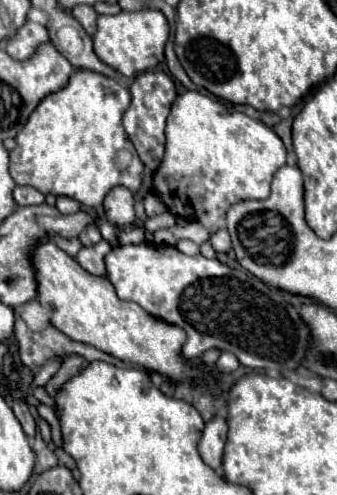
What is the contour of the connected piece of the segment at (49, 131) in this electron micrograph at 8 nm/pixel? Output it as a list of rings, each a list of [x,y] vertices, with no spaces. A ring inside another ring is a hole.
[[[80,69],[72,73],[66,87],[46,95],[38,107],[32,111],[30,119],[26,121],[26,127],[16,135],[16,147],[10,151],[10,175],[16,181],[16,185],[30,185],[38,189],[40,193],[56,195],[56,197],[70,197],[76,199],[86,209],[100,209],[102,199],[114,185],[124,185],[132,193],[140,189],[142,177],[144,177],[144,165],[138,159],[134,145],[130,143],[124,127],[122,127],[122,115],[130,105],[130,93],[114,79],[100,75],[96,71]],[[120,149],[126,149],[132,153],[132,161],[126,169],[116,167],[116,153]]]

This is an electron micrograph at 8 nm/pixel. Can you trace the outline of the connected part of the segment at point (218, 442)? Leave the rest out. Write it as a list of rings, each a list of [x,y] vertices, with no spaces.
[[[214,417],[212,421],[206,423],[202,437],[198,441],[198,453],[200,453],[202,461],[208,467],[212,467],[218,475],[222,473],[222,451],[224,451],[224,443],[226,443],[226,433],[228,433],[226,419]]]

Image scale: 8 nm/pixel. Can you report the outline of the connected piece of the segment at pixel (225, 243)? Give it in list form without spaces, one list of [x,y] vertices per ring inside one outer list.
[[[226,229],[214,231],[212,237],[210,237],[210,243],[212,243],[212,247],[216,251],[228,251],[230,249],[230,235],[228,235],[228,231]]]

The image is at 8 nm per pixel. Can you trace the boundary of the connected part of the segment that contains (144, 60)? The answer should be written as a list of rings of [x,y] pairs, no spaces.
[[[156,9],[120,11],[118,15],[100,15],[94,39],[94,53],[122,75],[132,77],[156,67],[164,59],[164,45],[168,41],[168,21]]]

